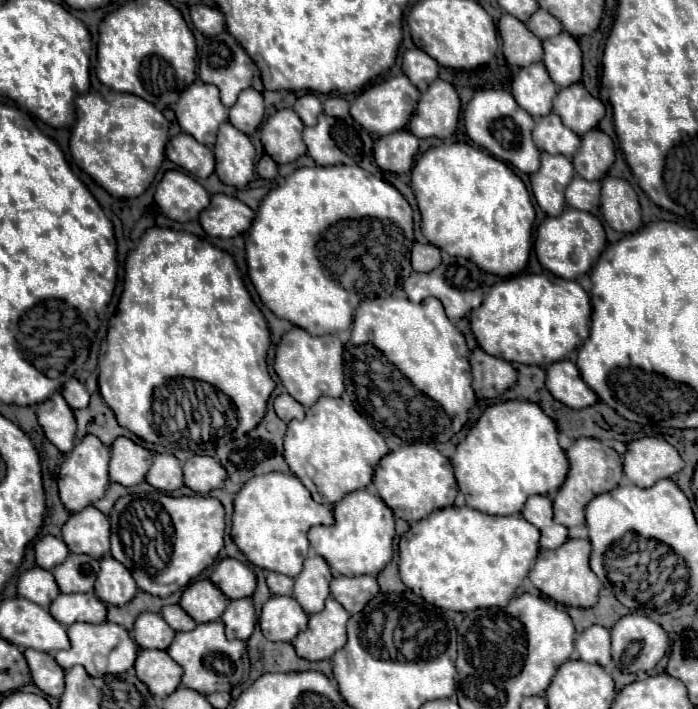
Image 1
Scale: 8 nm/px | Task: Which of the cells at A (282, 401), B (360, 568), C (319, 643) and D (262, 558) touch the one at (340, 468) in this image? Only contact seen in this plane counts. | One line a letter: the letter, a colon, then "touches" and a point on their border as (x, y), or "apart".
A: touches (297, 418)
B: touches (349, 493)
C: apart
D: touches (309, 490)

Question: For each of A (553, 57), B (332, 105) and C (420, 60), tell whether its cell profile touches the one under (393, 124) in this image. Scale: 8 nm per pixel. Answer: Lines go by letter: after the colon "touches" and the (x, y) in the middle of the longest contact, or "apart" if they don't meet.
A: apart
B: touches (348, 107)
C: touches (411, 82)

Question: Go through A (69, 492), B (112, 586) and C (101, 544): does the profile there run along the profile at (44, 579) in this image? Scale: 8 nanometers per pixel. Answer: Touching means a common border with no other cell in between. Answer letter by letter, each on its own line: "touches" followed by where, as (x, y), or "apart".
A: apart
B: apart
C: apart

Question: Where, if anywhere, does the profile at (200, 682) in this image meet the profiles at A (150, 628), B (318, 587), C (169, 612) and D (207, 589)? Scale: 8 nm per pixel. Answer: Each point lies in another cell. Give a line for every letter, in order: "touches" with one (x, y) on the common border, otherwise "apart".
A: touches (171, 640)
B: apart
C: touches (187, 630)
D: touches (208, 622)

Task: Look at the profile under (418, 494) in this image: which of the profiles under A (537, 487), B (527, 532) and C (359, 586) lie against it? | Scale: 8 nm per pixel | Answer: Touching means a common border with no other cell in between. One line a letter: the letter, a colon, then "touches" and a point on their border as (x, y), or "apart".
A: touches (454, 475)
B: touches (431, 513)
C: apart

